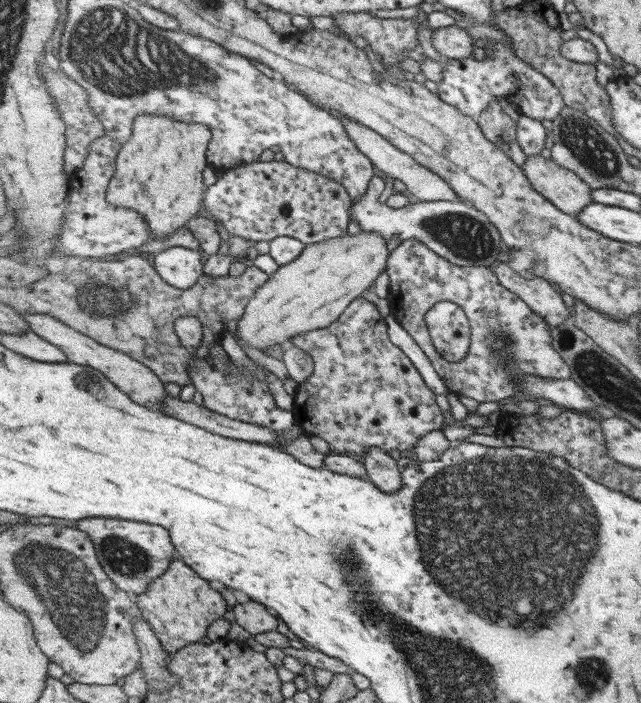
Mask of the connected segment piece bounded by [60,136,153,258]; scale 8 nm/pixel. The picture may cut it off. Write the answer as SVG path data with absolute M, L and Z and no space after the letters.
M101 137L94 140L90 146L86 163L71 175L70 185L70 214L67 215L66 227L63 228L63 236L60 243L63 246L60 250L68 256L79 256L85 258L110 258L112 254L119 254L131 248L139 248L146 242L153 240L148 222L136 210L115 206L107 200L108 186L111 179L116 175L118 166L117 161L121 152L122 144L111 137Z

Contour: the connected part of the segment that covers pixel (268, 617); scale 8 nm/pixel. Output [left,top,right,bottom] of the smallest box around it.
[230,598,279,637]

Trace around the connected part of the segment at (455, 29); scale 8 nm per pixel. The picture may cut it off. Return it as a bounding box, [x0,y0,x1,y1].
[431,25,481,63]

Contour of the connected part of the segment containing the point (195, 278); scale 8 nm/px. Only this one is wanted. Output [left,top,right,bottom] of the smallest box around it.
[154,246,205,290]

